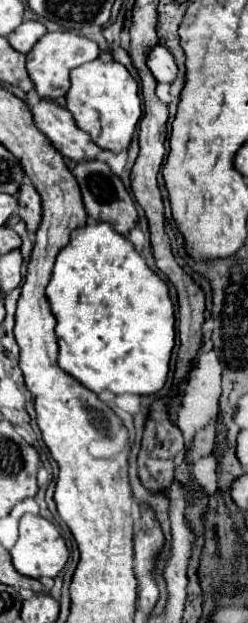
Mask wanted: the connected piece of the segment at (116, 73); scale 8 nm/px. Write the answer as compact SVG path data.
M96 58L94 62L82 64L70 72L70 90L66 92L66 108L72 112L76 124L92 136L92 140L112 152L126 150L136 124L142 116L142 100L138 82L120 62L102 62Z

